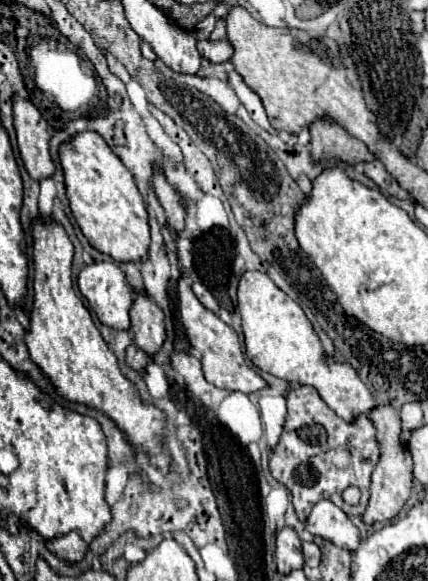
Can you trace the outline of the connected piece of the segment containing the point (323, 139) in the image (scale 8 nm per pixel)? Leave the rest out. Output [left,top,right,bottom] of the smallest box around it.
[311,118,375,164]

